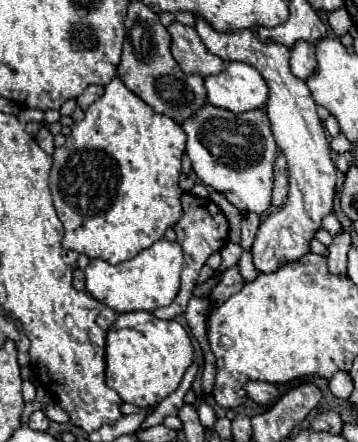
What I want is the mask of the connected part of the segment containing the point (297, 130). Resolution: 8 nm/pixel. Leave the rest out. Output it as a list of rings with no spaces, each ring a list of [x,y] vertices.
[[[196,20],[196,32],[206,44],[208,52],[216,54],[224,62],[246,62],[254,66],[266,80],[270,94],[266,102],[266,112],[272,124],[272,134],[278,148],[284,152],[290,170],[290,192],[286,204],[268,214],[260,224],[256,240],[252,244],[252,260],[258,272],[274,272],[278,266],[288,264],[304,256],[308,250],[314,232],[320,228],[324,216],[332,214],[334,202],[334,184],[336,184],[336,166],[330,158],[330,146],[326,142],[326,130],[322,120],[316,114],[316,102],[304,80],[296,78],[290,72],[288,58],[290,50],[276,42],[260,42],[252,30],[242,30],[234,34],[220,34],[210,28],[208,22]]]

